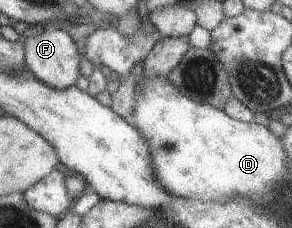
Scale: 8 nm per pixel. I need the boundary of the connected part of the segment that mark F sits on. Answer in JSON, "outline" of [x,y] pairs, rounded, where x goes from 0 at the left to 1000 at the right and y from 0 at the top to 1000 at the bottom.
{"outline":[[[144,114],[130,127],[96,132],[89,171],[75,171],[86,303],[140,360],[182,386],[229,386],[253,377],[271,338],[277,215],[223,132],[178,114]]]}

